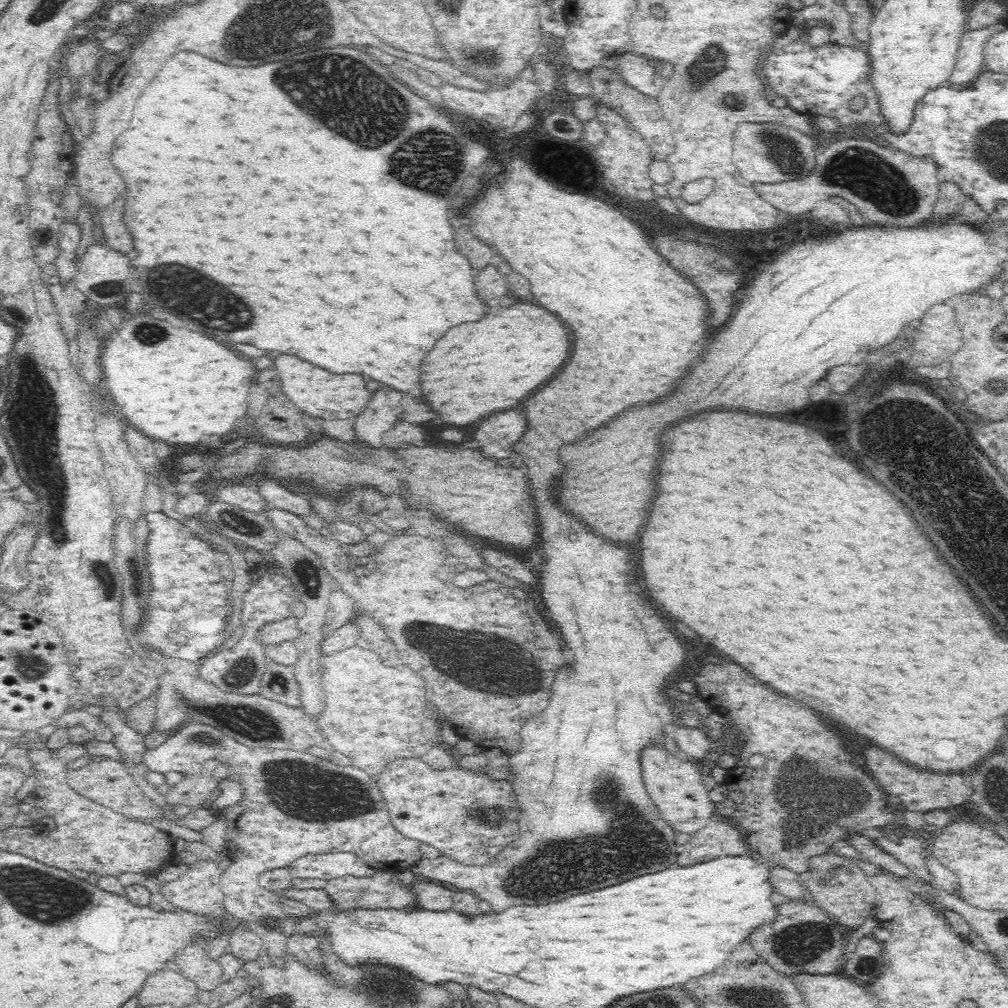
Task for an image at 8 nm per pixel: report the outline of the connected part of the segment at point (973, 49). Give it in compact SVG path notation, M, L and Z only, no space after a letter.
M992 24L980 29L963 30L956 46L956 58L952 62L952 76L948 78L952 84L964 86L964 82L976 82L976 76L984 66L984 43L996 29L997 26Z

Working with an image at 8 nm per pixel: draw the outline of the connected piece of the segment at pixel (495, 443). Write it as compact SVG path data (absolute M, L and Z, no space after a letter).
M504 410L484 418L474 430L474 438L480 442L478 446L486 450L488 456L498 458L504 456L502 450L516 444L524 432L526 418L518 410Z

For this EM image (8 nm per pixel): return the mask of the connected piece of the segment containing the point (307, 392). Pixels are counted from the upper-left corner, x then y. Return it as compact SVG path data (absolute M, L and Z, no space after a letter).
M282 354L274 360L274 368L282 386L282 392L302 414L318 416L318 418L352 418L360 414L368 400L368 392L364 388L364 380L358 374L332 374L310 362L304 362L296 356Z

